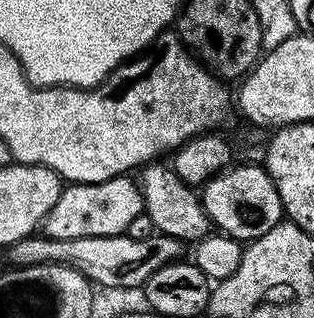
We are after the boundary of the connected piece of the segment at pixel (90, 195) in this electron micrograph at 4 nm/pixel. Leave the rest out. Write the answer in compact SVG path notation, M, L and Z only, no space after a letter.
M121 175L93 185L82 182L68 183L42 223L42 231L53 239L118 236L126 233L144 211L141 189L132 177Z

